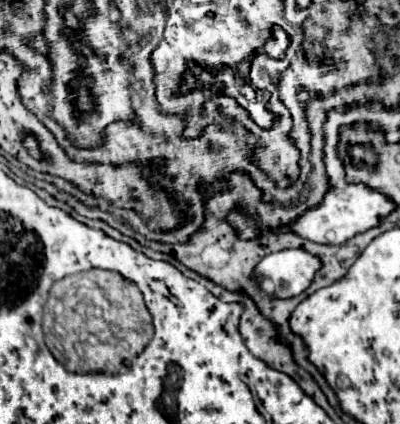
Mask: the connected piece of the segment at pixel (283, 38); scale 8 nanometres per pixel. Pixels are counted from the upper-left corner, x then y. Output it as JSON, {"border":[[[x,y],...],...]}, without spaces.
{"border":[[[273,25],[271,27],[271,39],[259,48],[257,53],[266,53],[273,59],[283,59],[289,43],[291,43],[289,35],[279,25]]]}

